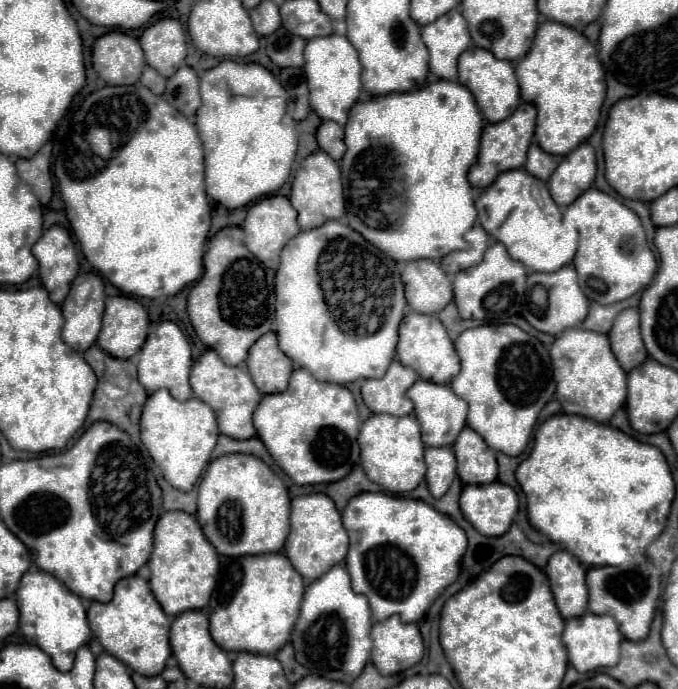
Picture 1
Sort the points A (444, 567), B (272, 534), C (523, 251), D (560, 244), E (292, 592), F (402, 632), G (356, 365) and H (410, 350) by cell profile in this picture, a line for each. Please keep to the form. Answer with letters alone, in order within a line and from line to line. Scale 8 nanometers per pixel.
A
B
C D
E
F
G
H

